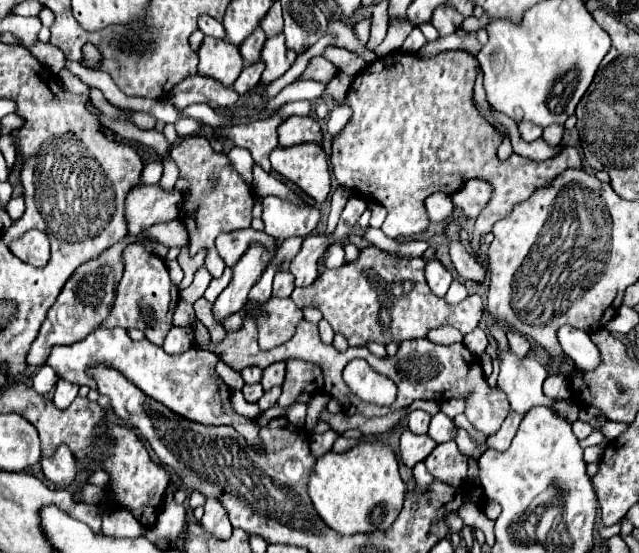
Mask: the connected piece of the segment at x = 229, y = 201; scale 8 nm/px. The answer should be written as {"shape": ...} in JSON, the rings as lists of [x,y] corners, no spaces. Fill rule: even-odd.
{"shape":[[[190,135],[180,139],[180,143],[172,147],[172,159],[180,167],[180,173],[190,181],[190,191],[184,197],[184,203],[180,209],[180,219],[184,221],[190,235],[190,253],[206,251],[206,267],[210,275],[220,277],[226,265],[214,247],[214,239],[218,233],[250,227],[252,205],[254,205],[252,189],[244,183],[240,173],[232,167],[228,155],[216,153],[210,147],[208,137],[204,135]],[[212,177],[218,179],[216,185],[210,183]]]}

